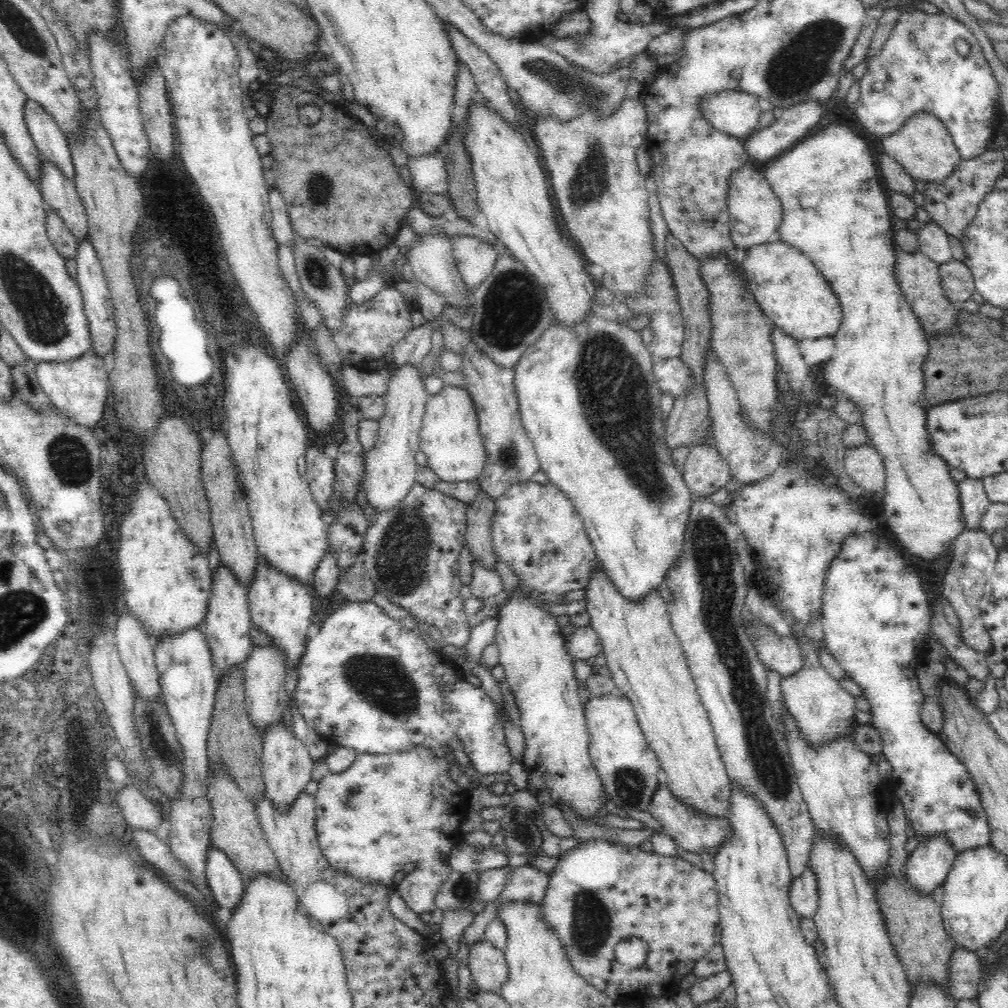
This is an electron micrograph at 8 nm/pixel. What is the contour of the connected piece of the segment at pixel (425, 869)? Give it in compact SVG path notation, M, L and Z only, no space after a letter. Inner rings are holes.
M412 746L405 752L391 754L358 753L348 770L324 776L314 794L317 842L329 865L334 869L344 869L360 881L382 883L388 890L395 887L418 916L424 912L432 913L437 908L435 892L451 871L446 858L449 858L456 842L463 839L465 830L462 825L470 814L466 783L452 782L448 775L450 757L439 756L435 751L424 746ZM408 862L414 862L416 868L402 873L402 867Z

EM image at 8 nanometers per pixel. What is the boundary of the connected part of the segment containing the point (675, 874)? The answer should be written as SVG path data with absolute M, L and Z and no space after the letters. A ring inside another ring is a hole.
M604 839L591 840L580 843L577 847L568 851L559 857L559 861L555 868L549 873L549 883L543 898L539 904L541 908L541 917L544 922L556 933L560 939L564 952L567 954L568 960L571 962L572 968L578 973L588 984L594 986L596 990L606 994L615 1004L624 1004L628 1006L640 1007L647 998L670 998L678 993L681 989L682 979L692 973L692 970L701 958L713 947L721 941L721 926L719 915L719 894L716 890L716 883L713 874L690 864L678 856L661 856L653 851L644 852L639 847L627 847L618 842L607 842ZM630 937L641 938L648 946L647 959L642 967L628 969L622 966L615 957L616 945L624 939Z

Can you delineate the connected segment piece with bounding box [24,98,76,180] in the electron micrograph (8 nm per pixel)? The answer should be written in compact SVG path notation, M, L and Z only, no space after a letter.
M27 98L24 120L41 158L54 162L66 178L75 180L76 171L72 164L68 139L54 118L37 102Z

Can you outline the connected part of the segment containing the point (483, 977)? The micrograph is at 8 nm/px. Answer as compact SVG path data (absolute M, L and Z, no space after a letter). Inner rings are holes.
M485 938L470 945L467 965L471 980L479 991L500 993L508 980L508 963L504 950L498 950Z

